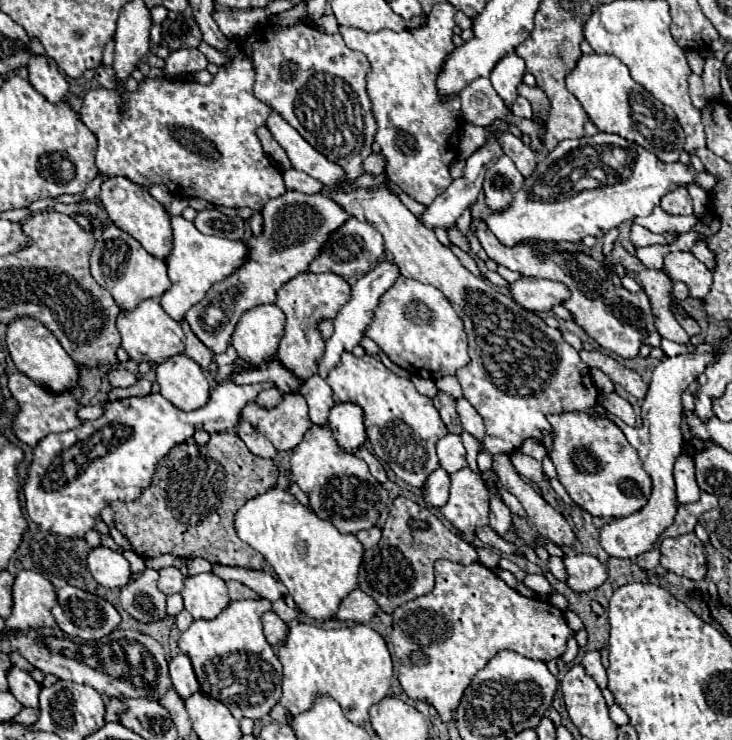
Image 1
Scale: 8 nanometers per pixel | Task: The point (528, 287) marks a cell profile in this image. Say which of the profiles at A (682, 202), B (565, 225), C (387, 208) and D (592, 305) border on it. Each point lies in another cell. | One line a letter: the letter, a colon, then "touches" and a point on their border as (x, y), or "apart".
A: apart
B: apart
C: touches (524, 307)
D: touches (555, 281)

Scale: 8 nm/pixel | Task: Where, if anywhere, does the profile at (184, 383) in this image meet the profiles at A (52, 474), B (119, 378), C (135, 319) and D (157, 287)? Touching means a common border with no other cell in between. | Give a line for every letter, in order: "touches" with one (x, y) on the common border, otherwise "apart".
A: touches (184, 409)
B: apart
C: touches (169, 358)
D: apart

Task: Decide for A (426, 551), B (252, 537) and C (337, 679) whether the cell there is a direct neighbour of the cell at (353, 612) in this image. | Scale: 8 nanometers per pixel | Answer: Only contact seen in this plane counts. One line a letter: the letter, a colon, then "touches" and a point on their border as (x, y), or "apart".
A: touches (370, 596)
B: touches (341, 602)
C: touches (354, 622)

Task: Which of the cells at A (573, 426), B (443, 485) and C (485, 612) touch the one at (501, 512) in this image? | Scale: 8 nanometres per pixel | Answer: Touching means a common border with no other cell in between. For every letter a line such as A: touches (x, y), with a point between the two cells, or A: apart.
A: apart
B: apart
C: apart

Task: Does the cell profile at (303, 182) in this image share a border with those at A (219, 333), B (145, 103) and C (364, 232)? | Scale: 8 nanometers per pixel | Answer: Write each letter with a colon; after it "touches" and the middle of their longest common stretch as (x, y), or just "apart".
A: touches (305, 193)
B: touches (283, 180)
C: apart

